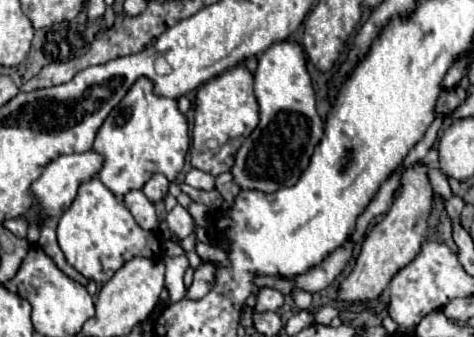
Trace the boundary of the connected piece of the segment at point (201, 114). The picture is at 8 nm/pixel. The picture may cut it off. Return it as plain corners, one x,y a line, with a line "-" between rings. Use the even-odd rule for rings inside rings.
242,63
228,69
226,73
220,73
218,77
206,81
198,89
194,109
196,109
196,117
194,117
196,121
194,121
192,151
190,151
192,167
198,167
214,177
224,171
230,171
240,145
258,125
260,111
254,95
254,75

